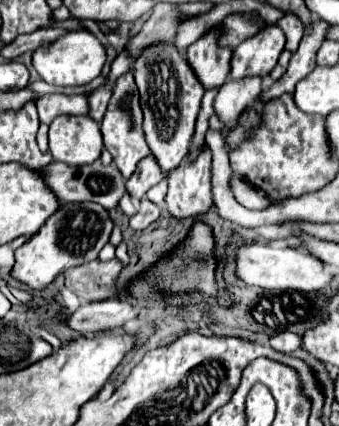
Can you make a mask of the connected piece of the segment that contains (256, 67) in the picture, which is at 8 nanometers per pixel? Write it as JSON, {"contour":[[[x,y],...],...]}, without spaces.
{"contour":[[[268,26],[256,36],[246,38],[238,48],[234,48],[230,60],[230,78],[242,80],[248,76],[266,76],[278,62],[284,50],[284,34],[278,26]]]}

